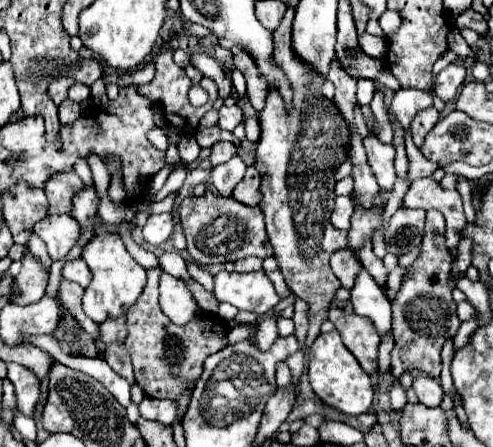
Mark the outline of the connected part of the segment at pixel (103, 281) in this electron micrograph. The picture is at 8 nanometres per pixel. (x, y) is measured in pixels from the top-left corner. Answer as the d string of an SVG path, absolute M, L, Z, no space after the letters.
M110 231L96 233L84 247L82 259L88 263L88 267L94 275L92 283L84 291L86 315L96 323L102 323L108 317L124 315L132 307L132 303L140 297L140 291L144 289L144 283L146 283L146 271L132 259L132 255L128 253L128 249L122 243L122 237L118 233L110 233Z

